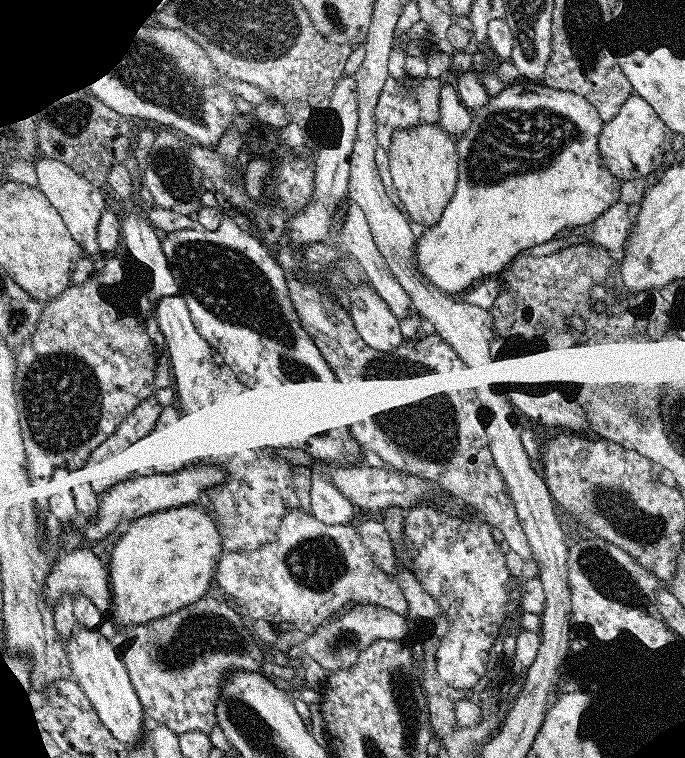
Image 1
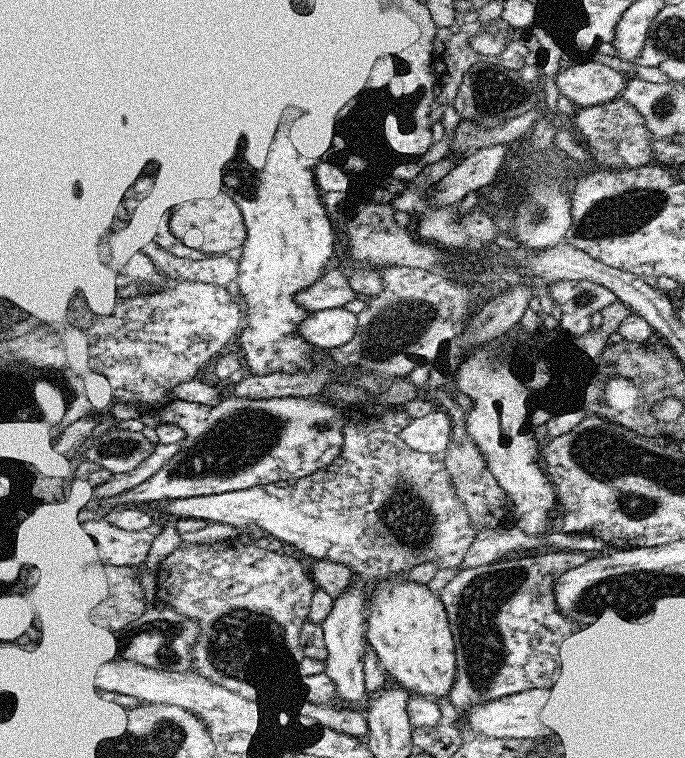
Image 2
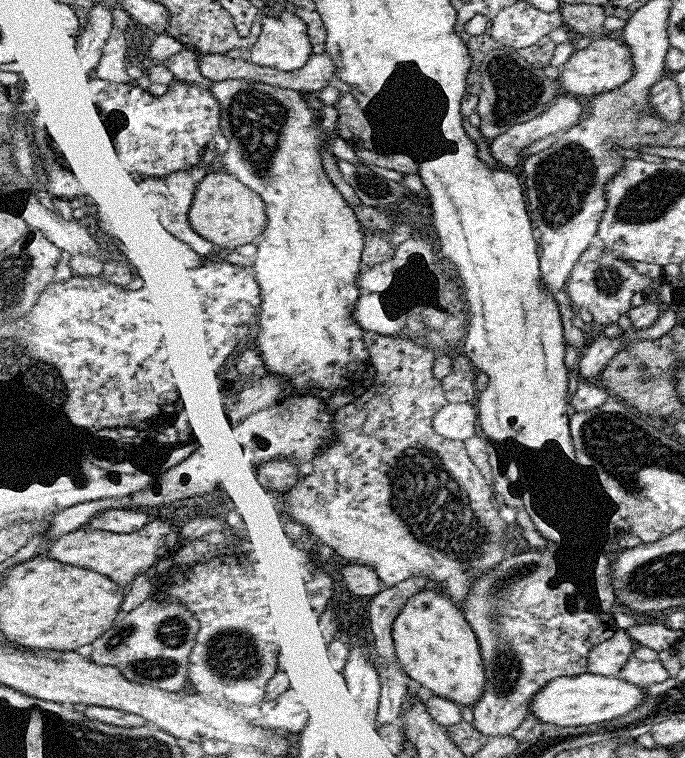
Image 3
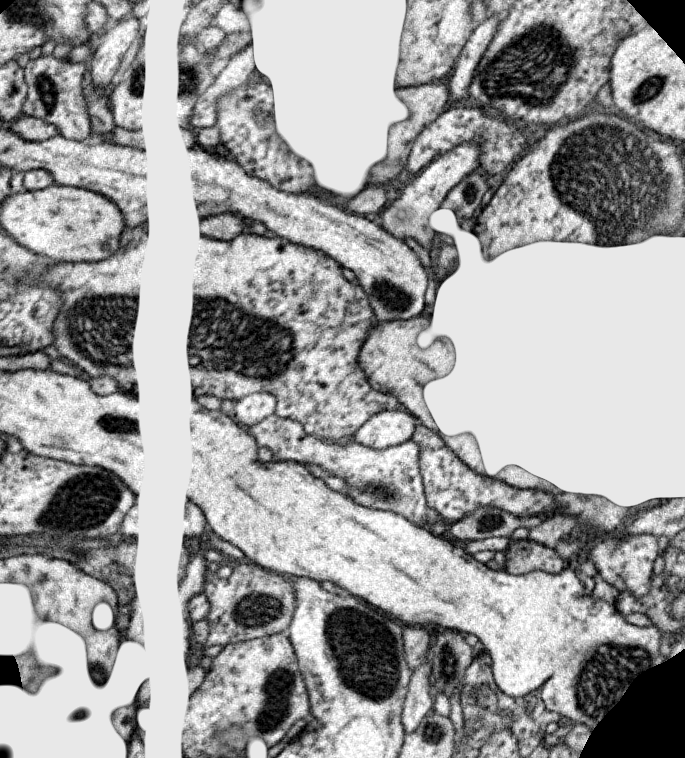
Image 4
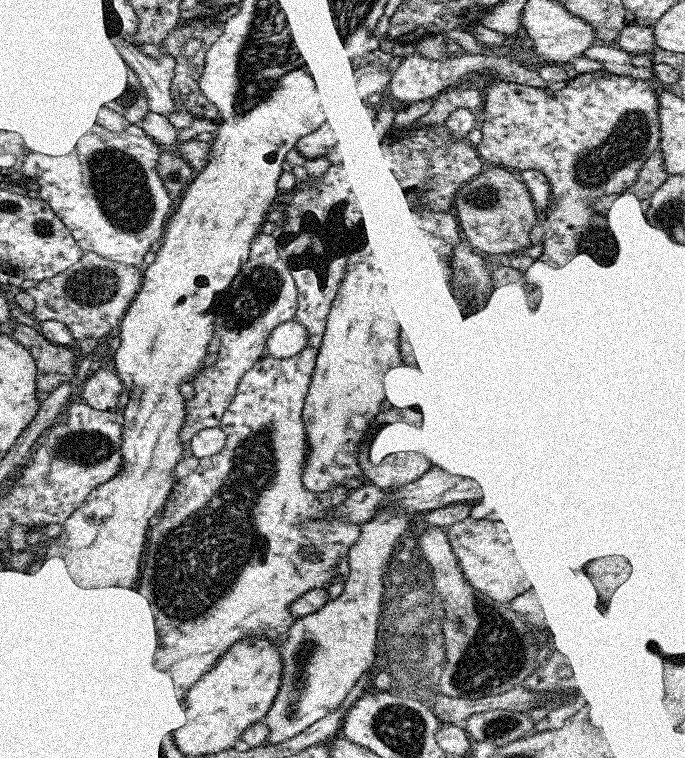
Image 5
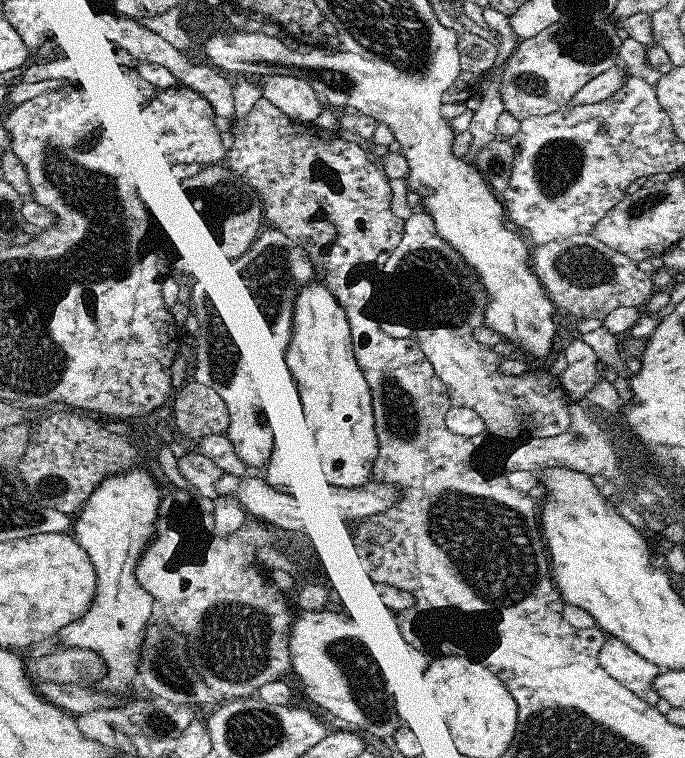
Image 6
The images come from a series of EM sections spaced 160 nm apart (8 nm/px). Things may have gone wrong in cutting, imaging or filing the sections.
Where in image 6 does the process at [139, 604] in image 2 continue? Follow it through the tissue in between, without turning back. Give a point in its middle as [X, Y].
[20, 593]

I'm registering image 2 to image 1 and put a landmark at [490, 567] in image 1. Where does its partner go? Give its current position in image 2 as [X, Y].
[549, 323]

